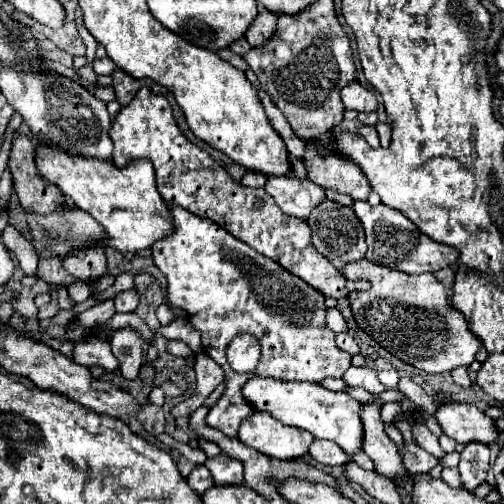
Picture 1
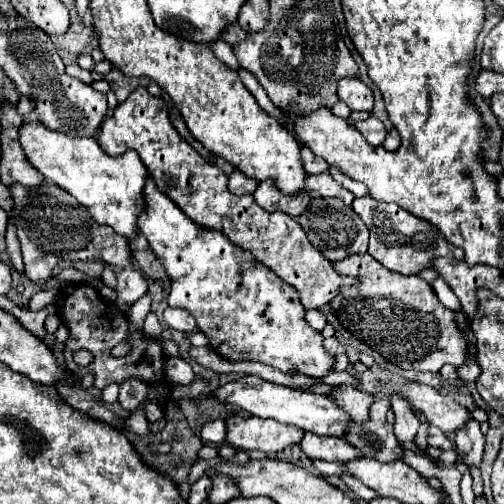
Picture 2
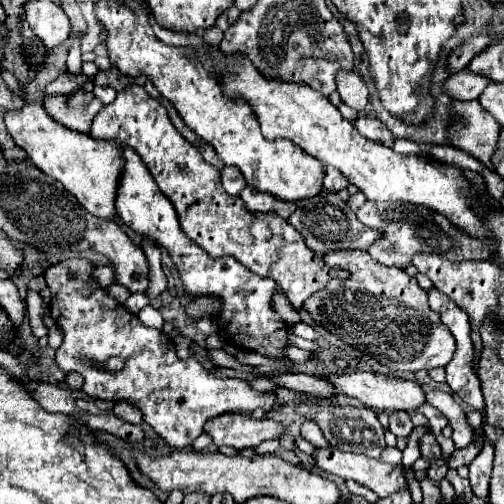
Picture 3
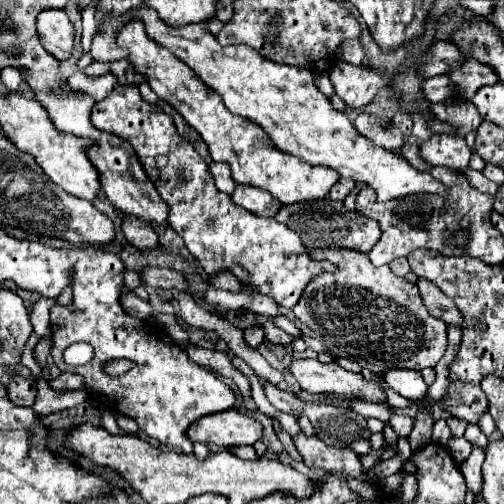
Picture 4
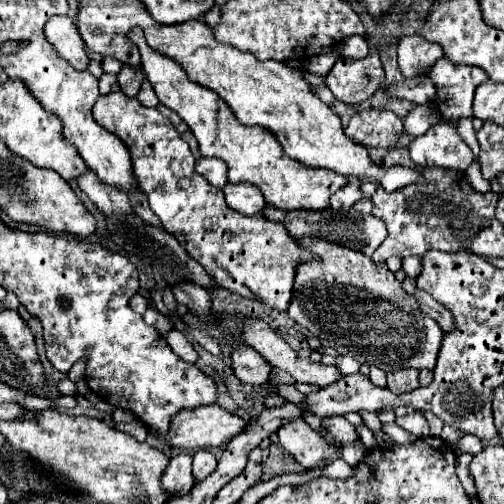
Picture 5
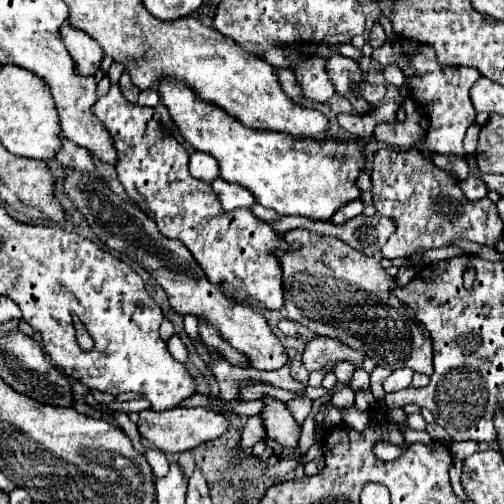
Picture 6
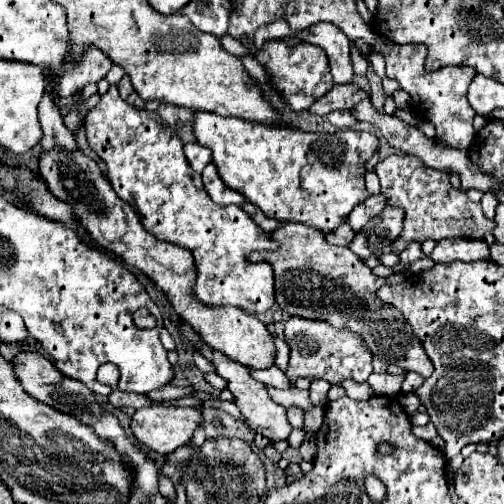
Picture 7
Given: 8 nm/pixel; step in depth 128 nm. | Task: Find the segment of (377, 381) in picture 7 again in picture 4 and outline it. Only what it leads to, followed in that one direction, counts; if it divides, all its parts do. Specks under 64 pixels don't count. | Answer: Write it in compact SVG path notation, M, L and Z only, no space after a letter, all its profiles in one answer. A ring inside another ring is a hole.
M395 368L386 372L386 380L404 398L420 400L426 394L426 382L420 371Z

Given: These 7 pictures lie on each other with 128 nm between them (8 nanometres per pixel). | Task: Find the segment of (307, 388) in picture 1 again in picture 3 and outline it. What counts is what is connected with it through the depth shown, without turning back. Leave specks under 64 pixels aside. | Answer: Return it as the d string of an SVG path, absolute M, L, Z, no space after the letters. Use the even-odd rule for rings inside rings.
M72 258L72 260L58 262L46 270L46 284L52 292L50 314L64 332L64 342L56 350L56 364L66 374L78 372L84 376L82 392L86 392L92 398L104 398L104 400L114 400L114 402L130 400L144 412L144 422L150 424L164 438L164 442L174 448L190 446L202 434L204 424L212 420L214 416L220 416L224 412L254 412L256 408L270 412L274 408L276 392L260 392L252 388L248 380L240 380L240 378L216 378L210 370L200 368L200 364L196 364L194 358L180 360L174 352L174 344L164 332L142 326L136 314L128 312L122 304L110 298L104 288L96 284L96 280L92 278L92 268L94 264L90 260ZM110 356L124 358L124 368L120 372L108 372L104 368L96 368L88 364L90 360L102 364Z

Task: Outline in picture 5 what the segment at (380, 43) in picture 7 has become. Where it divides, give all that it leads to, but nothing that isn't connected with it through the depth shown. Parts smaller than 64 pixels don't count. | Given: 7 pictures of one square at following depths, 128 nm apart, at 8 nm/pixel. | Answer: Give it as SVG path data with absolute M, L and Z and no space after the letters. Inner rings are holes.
M440 58L428 72L428 76L438 88L434 104L446 120L472 116L474 90L480 82L488 80L488 74L482 68L454 64L446 58ZM442 122L432 126L424 136L418 136L410 144L410 156L418 166L442 166L464 172L474 154L468 144L456 134L454 124Z

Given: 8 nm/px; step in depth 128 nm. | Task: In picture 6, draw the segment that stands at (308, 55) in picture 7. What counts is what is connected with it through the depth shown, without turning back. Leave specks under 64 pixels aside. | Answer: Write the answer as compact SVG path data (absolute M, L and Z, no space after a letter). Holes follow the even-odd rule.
M312 56L296 64L294 72L306 98L312 98L316 102L328 102L334 96L334 86L326 74L326 64L322 58Z

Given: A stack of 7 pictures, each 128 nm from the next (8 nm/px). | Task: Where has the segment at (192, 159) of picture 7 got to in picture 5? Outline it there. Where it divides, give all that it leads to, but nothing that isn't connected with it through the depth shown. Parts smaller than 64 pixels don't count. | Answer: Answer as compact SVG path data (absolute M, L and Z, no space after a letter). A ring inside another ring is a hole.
M200 158L196 162L196 172L202 174L216 188L224 188L224 184L228 184L228 168L220 158Z

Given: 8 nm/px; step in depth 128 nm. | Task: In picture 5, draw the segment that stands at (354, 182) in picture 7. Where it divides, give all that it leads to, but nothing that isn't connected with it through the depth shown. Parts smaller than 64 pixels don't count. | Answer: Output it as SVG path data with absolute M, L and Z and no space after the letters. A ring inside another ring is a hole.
M130 32L128 38L132 38L132 42L140 50L142 70L144 70L146 78L150 80L158 100L164 106L168 106L170 110L174 110L190 126L190 130L194 132L194 136L200 144L202 156L216 156L228 164L228 180L232 184L248 182L248 184L258 186L264 192L266 204L276 206L280 210L296 210L296 208L324 210L330 206L330 202L328 202L330 196L338 188L346 186L346 182L348 182L346 176L340 176L340 174L324 170L324 168L308 168L308 166L292 160L290 156L286 156L282 146L278 144L276 136L272 132L268 132L266 128L242 126L234 118L228 104L216 92L192 82L186 76L186 72L180 68L180 64L176 60L172 60L170 56L158 54L156 50L148 48L146 40L142 38L142 32L140 34Z

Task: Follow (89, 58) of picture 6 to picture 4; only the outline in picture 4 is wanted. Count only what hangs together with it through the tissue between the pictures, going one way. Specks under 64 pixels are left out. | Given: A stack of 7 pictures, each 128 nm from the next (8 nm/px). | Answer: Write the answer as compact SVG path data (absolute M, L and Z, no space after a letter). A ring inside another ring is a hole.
M44 10L36 16L36 30L40 44L58 60L66 60L72 54L74 28L64 10Z

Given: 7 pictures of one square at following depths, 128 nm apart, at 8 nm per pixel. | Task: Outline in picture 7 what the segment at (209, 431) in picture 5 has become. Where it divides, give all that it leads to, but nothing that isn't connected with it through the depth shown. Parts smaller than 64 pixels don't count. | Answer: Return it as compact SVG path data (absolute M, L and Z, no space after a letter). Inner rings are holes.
M148 406L136 410L132 416L132 432L146 448L158 454L170 454L188 444L202 422L202 412L196 408Z

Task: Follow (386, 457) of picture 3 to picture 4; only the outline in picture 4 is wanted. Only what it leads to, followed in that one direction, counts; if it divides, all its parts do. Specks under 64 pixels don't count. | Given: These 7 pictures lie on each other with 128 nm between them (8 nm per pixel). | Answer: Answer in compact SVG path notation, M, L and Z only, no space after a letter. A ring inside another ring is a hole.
M380 448L378 450L371 450L367 455L360 456L360 460L362 465L364 466L364 470L368 471L376 464L380 463L380 455L384 451L384 448Z

